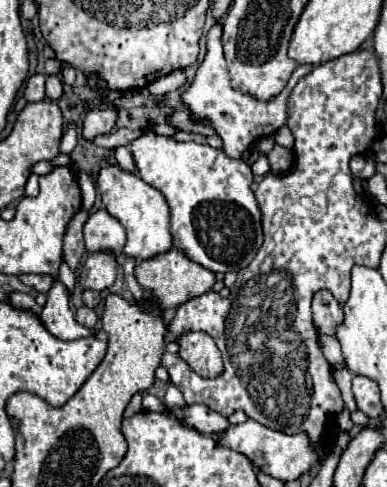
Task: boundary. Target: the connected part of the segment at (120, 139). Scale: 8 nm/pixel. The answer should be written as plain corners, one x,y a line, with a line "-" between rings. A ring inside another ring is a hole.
205,45
201,46
196,63
184,69
187,77
187,84
179,87
175,92
165,94
163,99
165,106
161,107
159,104
150,105
150,103
146,103
146,99
150,99
152,95
144,95
144,97
142,97
140,93
136,93
136,95
134,95
134,97
130,97
130,99
114,99
114,101
108,101
108,103
106,103
108,107
118,107
120,117
118,117
118,121
116,121
114,129
112,129
108,135
94,137
94,139
92,139
92,143
94,143
94,145
98,145
98,147
110,147
110,149
114,149
114,147
118,147
118,145
128,145
132,139
136,139
136,137
142,133
142,127
144,127
148,121
152,121
152,119
156,119
156,127
154,127
154,131
156,131
156,133
166,133
166,135
174,135
174,133
178,133
178,129
168,121
168,117
170,117
170,113
172,113
172,111
184,108
184,105
181,103
180,96
187,90
195,77
198,67
204,60
206,47

